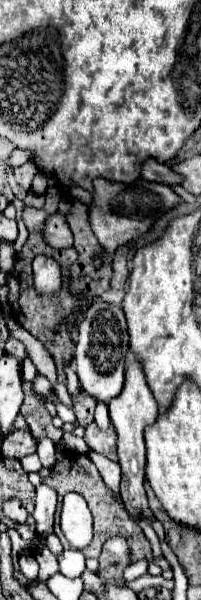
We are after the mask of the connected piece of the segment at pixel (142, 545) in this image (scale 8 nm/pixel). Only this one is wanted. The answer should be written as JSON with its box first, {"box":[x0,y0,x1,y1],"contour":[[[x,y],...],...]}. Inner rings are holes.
{"box":[43,451,153,563],"contour":[[[55,451],[55,465],[53,465],[53,475],[49,479],[43,479],[45,485],[49,485],[51,489],[57,491],[57,497],[59,497],[59,503],[57,503],[57,513],[61,513],[61,501],[65,497],[65,493],[69,491],[77,491],[79,495],[83,495],[83,499],[87,501],[89,509],[91,509],[91,515],[93,515],[93,521],[95,521],[95,537],[93,537],[93,543],[89,547],[83,549],[83,555],[85,557],[93,557],[97,559],[99,553],[101,553],[101,547],[103,543],[109,539],[109,537],[115,537],[115,535],[121,535],[129,541],[129,549],[131,549],[131,563],[139,561],[139,559],[145,559],[145,561],[153,561],[153,555],[151,555],[151,545],[147,541],[147,537],[143,535],[143,529],[137,525],[137,521],[125,511],[123,503],[115,499],[115,493],[103,483],[97,467],[93,465],[93,461],[87,457],[87,455],[79,455],[79,453],[73,453],[73,451]]]}

